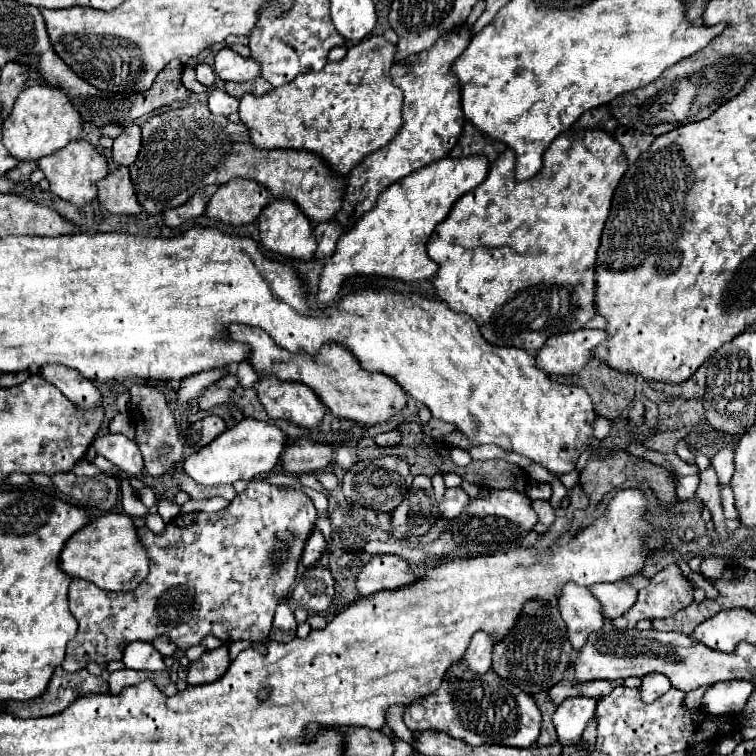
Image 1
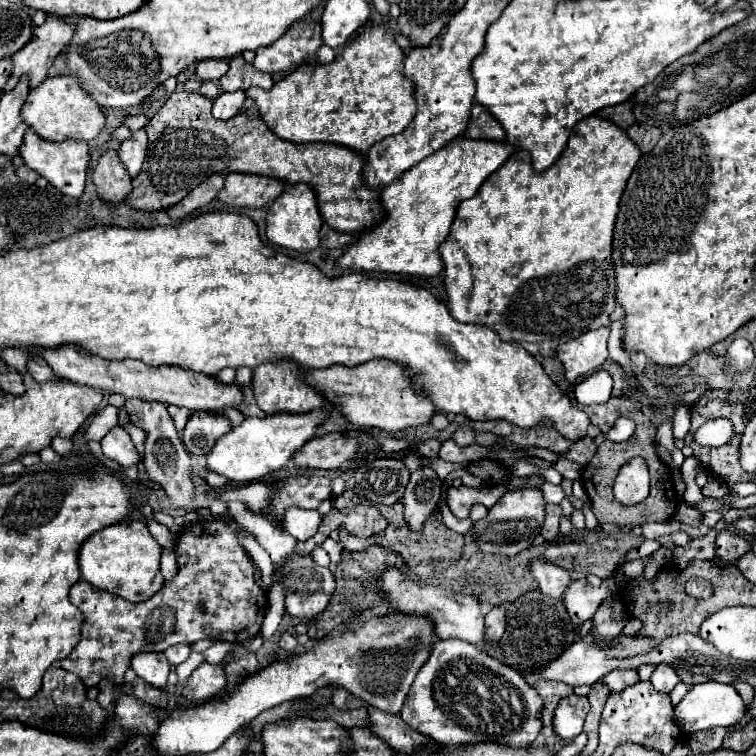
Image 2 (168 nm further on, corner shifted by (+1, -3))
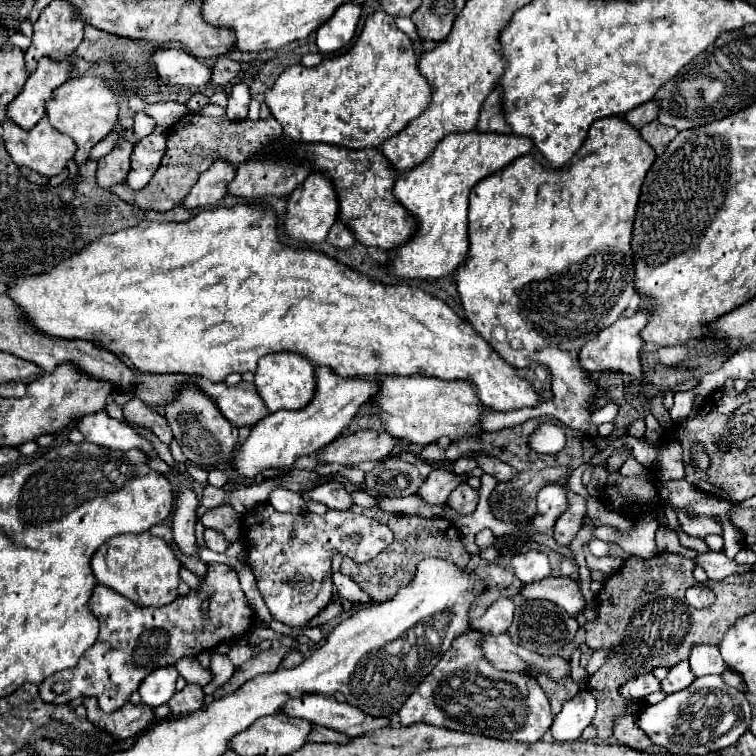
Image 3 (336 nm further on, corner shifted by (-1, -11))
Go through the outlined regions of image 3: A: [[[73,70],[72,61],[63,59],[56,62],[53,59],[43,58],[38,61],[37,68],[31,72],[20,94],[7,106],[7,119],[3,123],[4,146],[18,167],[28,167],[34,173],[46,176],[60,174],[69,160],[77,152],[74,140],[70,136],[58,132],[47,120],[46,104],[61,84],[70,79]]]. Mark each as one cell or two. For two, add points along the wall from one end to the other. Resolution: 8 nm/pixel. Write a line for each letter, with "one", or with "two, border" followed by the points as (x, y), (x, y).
A: two, border (45, 117), (42, 117), (29, 129), (24, 129), (11, 119), (7, 119)

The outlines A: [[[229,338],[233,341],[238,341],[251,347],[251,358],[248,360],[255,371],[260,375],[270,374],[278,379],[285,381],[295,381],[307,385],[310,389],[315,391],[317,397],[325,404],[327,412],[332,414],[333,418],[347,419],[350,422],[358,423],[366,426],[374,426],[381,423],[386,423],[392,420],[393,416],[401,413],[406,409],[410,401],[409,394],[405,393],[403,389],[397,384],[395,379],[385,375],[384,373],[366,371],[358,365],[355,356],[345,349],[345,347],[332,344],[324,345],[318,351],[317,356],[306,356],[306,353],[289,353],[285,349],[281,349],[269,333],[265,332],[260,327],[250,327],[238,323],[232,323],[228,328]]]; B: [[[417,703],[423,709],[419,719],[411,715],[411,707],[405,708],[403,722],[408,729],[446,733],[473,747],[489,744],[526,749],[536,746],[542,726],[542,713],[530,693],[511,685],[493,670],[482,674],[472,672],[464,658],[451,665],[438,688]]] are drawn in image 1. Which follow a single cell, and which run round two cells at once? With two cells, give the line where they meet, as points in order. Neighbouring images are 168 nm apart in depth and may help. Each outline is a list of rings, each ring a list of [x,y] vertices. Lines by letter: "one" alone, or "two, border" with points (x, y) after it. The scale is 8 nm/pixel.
A: one
B: one

